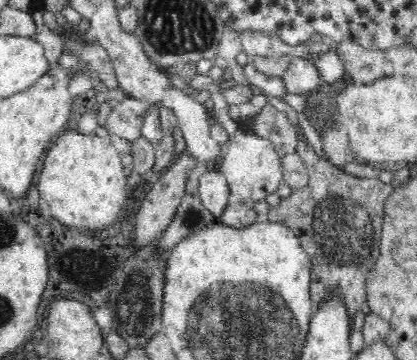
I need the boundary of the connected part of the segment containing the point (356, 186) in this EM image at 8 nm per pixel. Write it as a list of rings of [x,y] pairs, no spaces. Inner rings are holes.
[[[299,135],[295,151],[302,159],[308,171],[308,184],[301,190],[293,190],[288,198],[281,198],[277,207],[269,206],[267,220],[278,220],[293,229],[297,238],[301,241],[303,250],[311,258],[312,269],[312,304],[313,309],[319,309],[332,295],[340,299],[347,312],[349,329],[354,329],[355,315],[361,311],[365,303],[366,275],[373,269],[379,256],[378,245],[381,244],[381,229],[385,215],[385,201],[393,193],[393,185],[384,183],[379,177],[363,178],[341,171],[331,166],[321,155],[317,155],[315,147],[308,141],[303,141]]]

